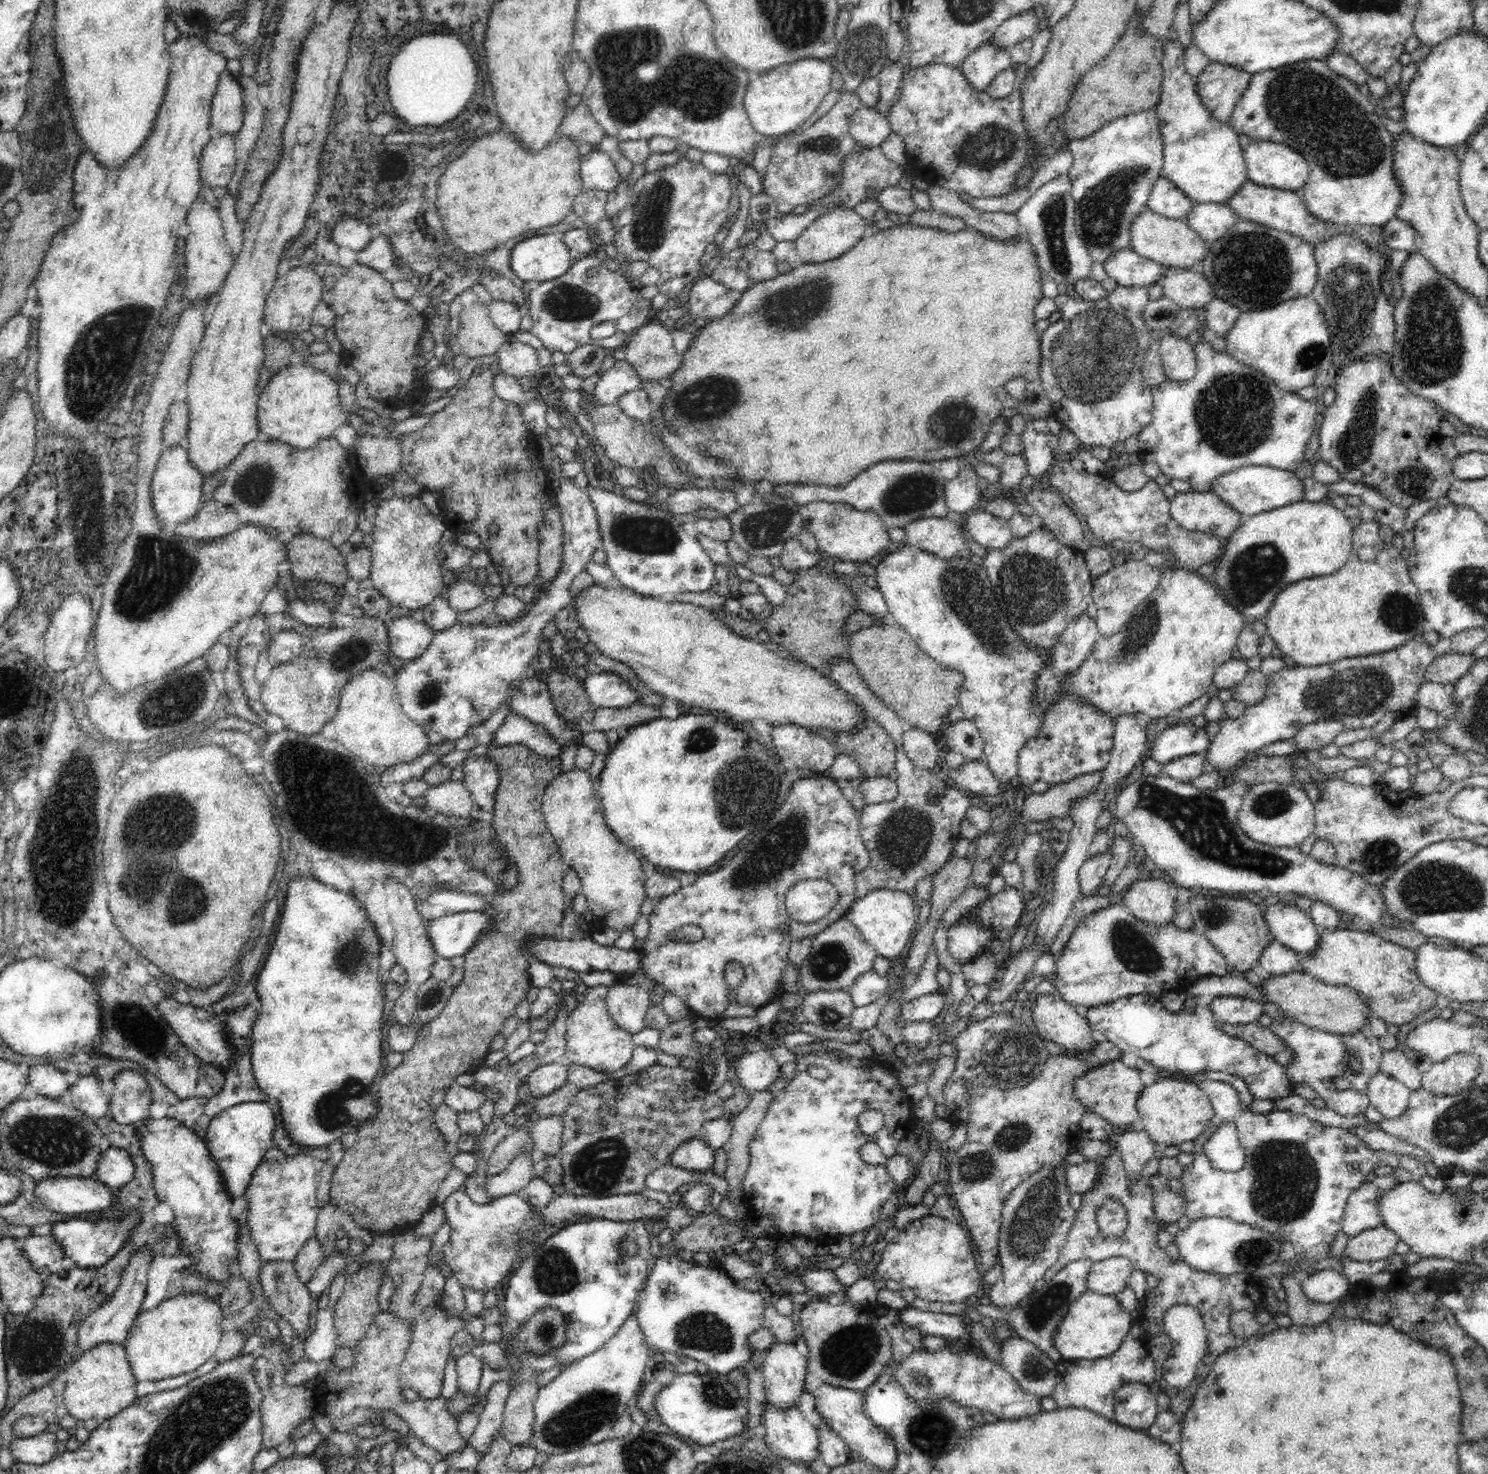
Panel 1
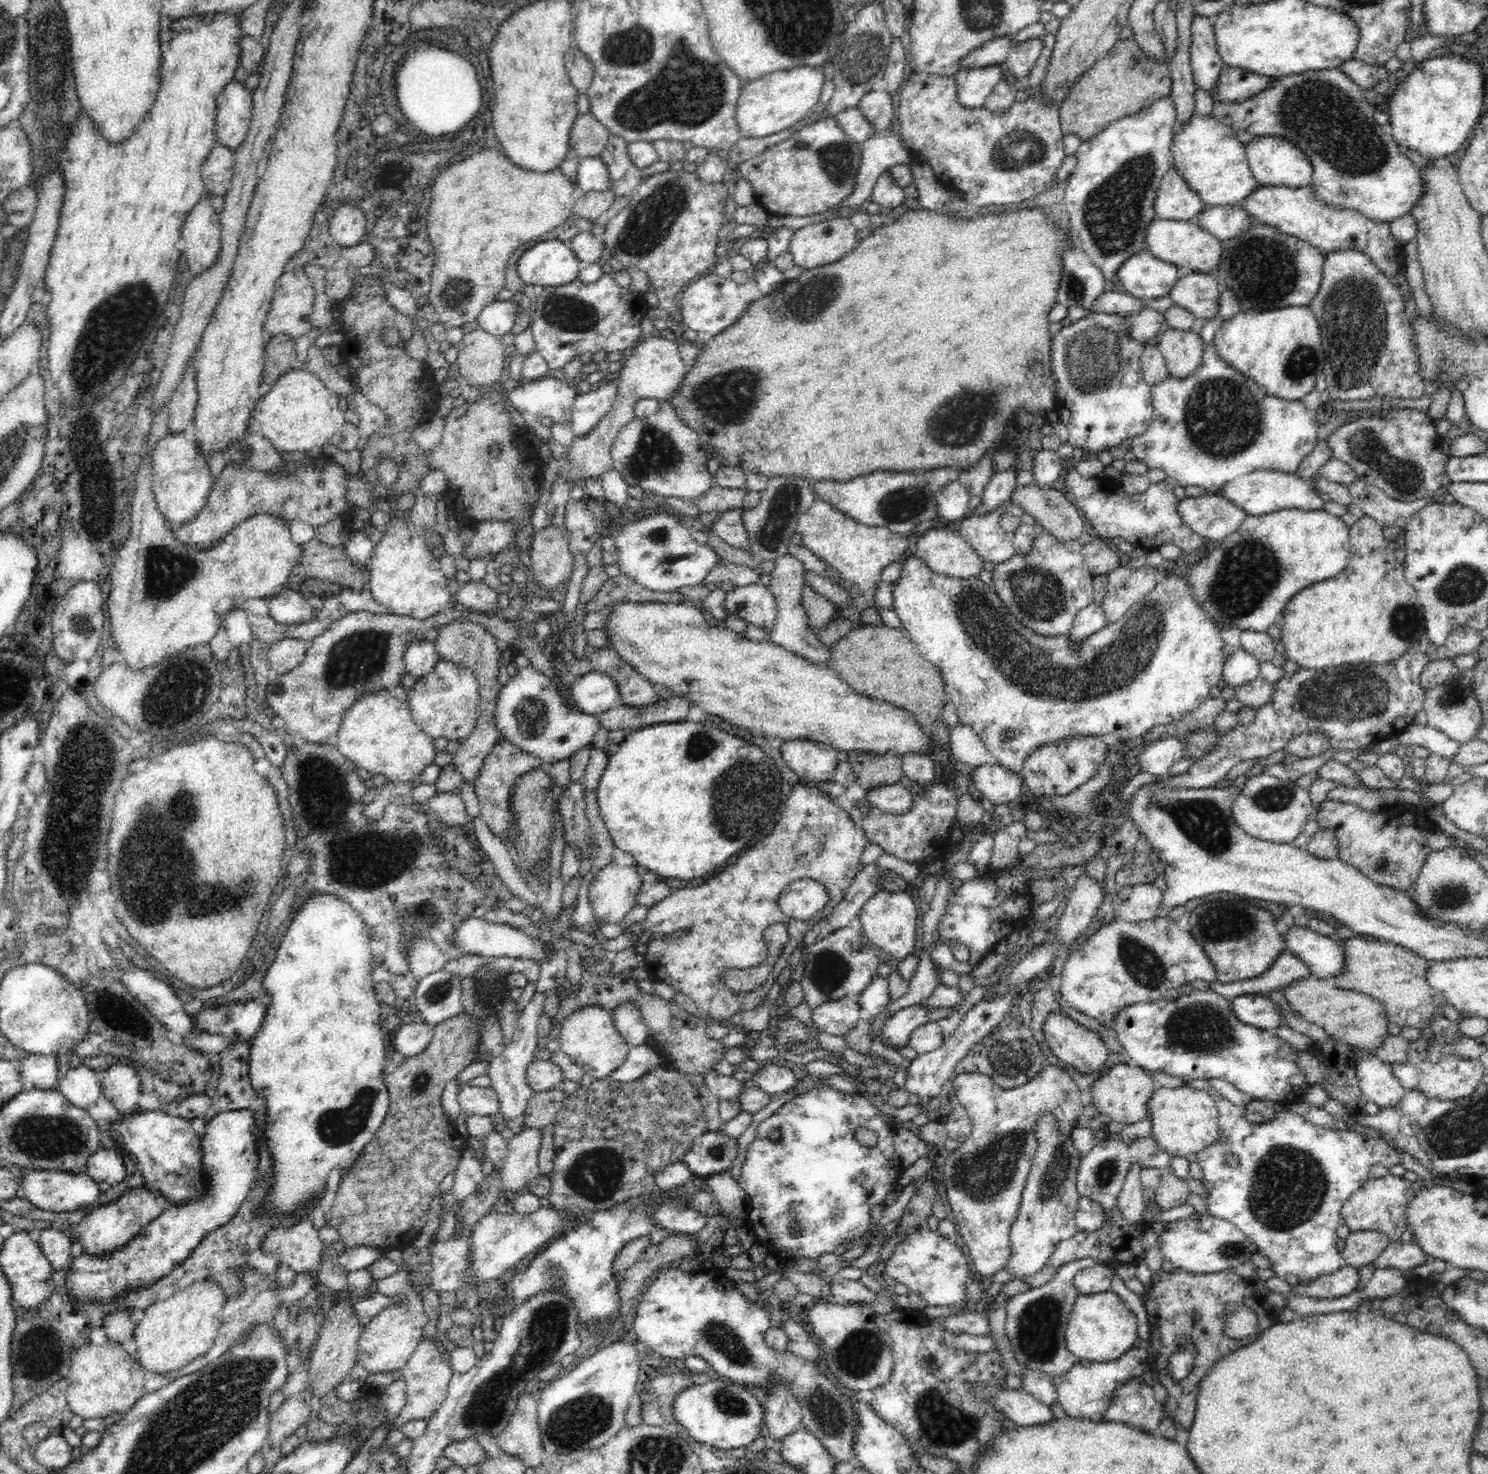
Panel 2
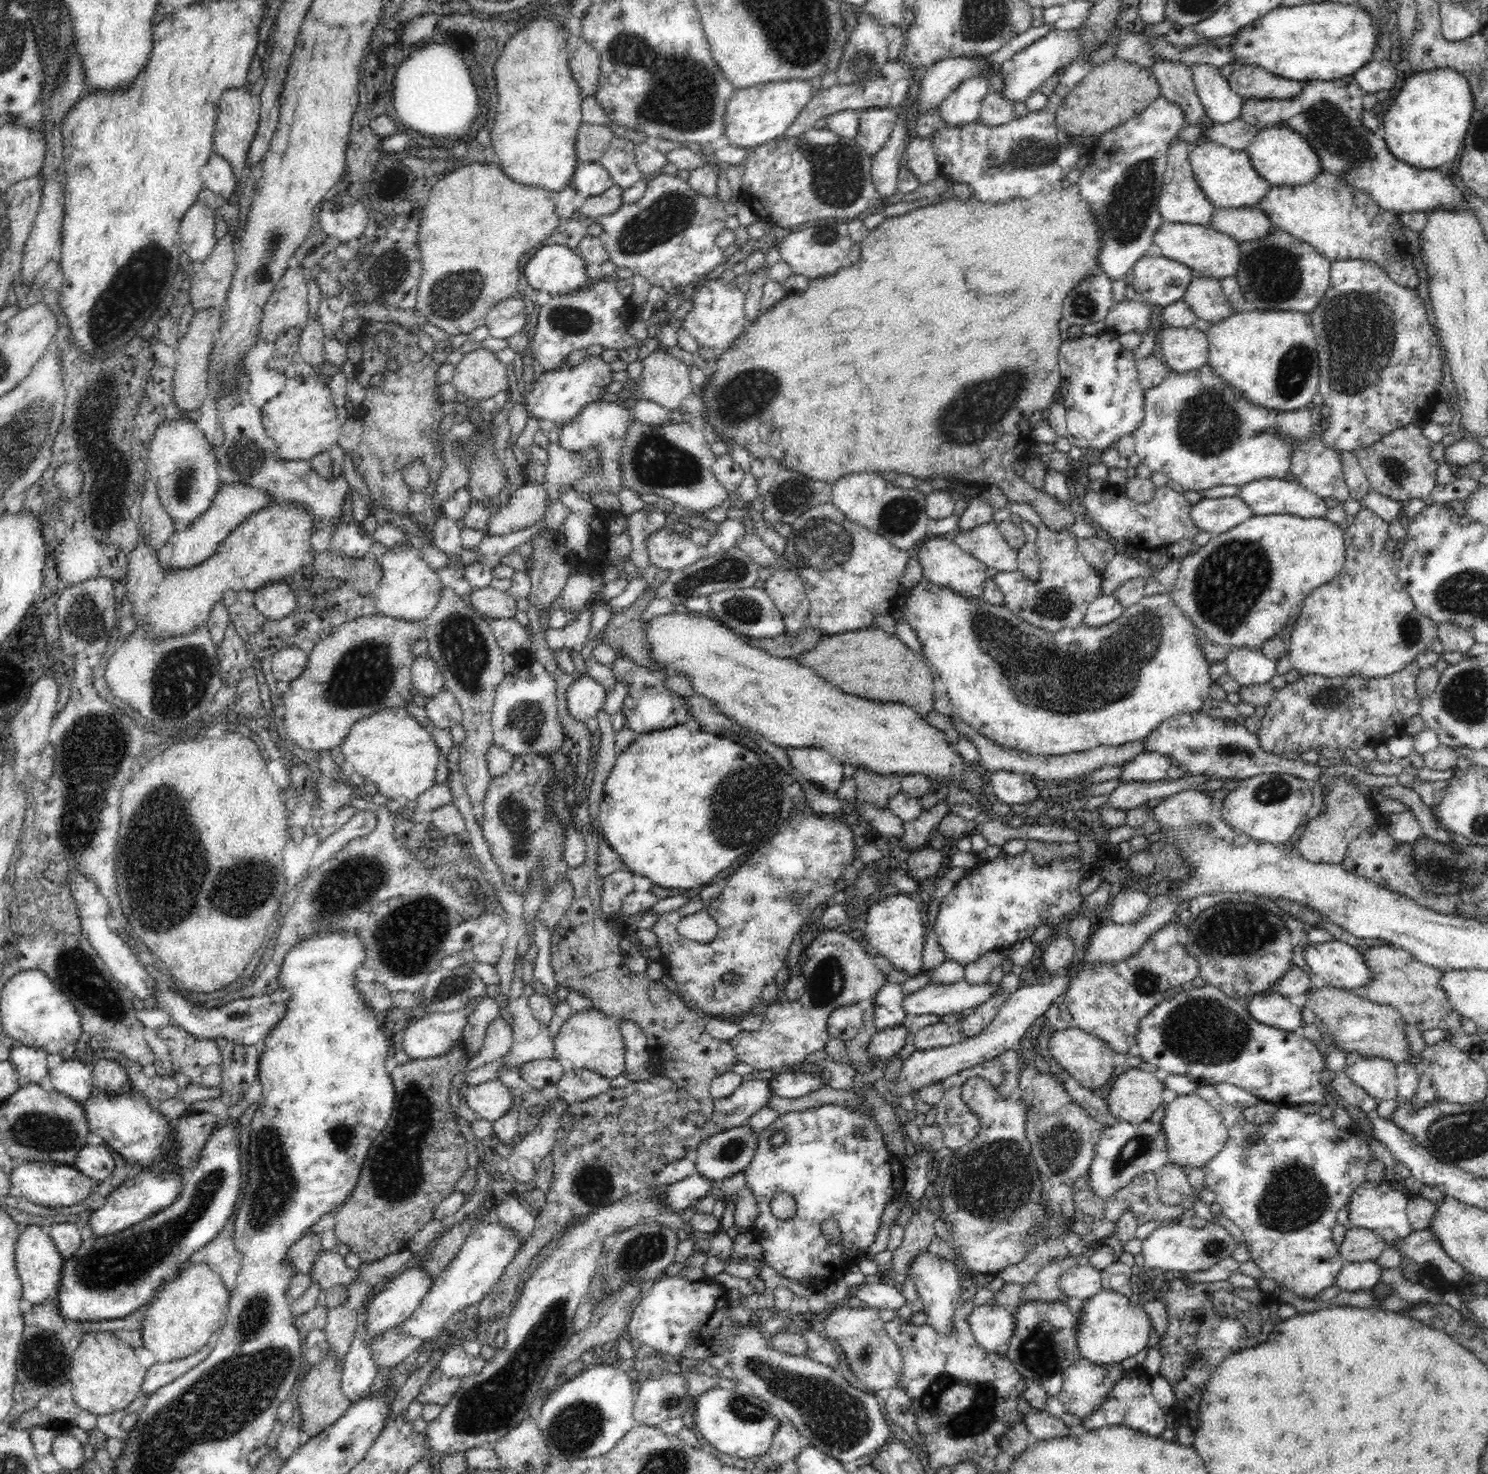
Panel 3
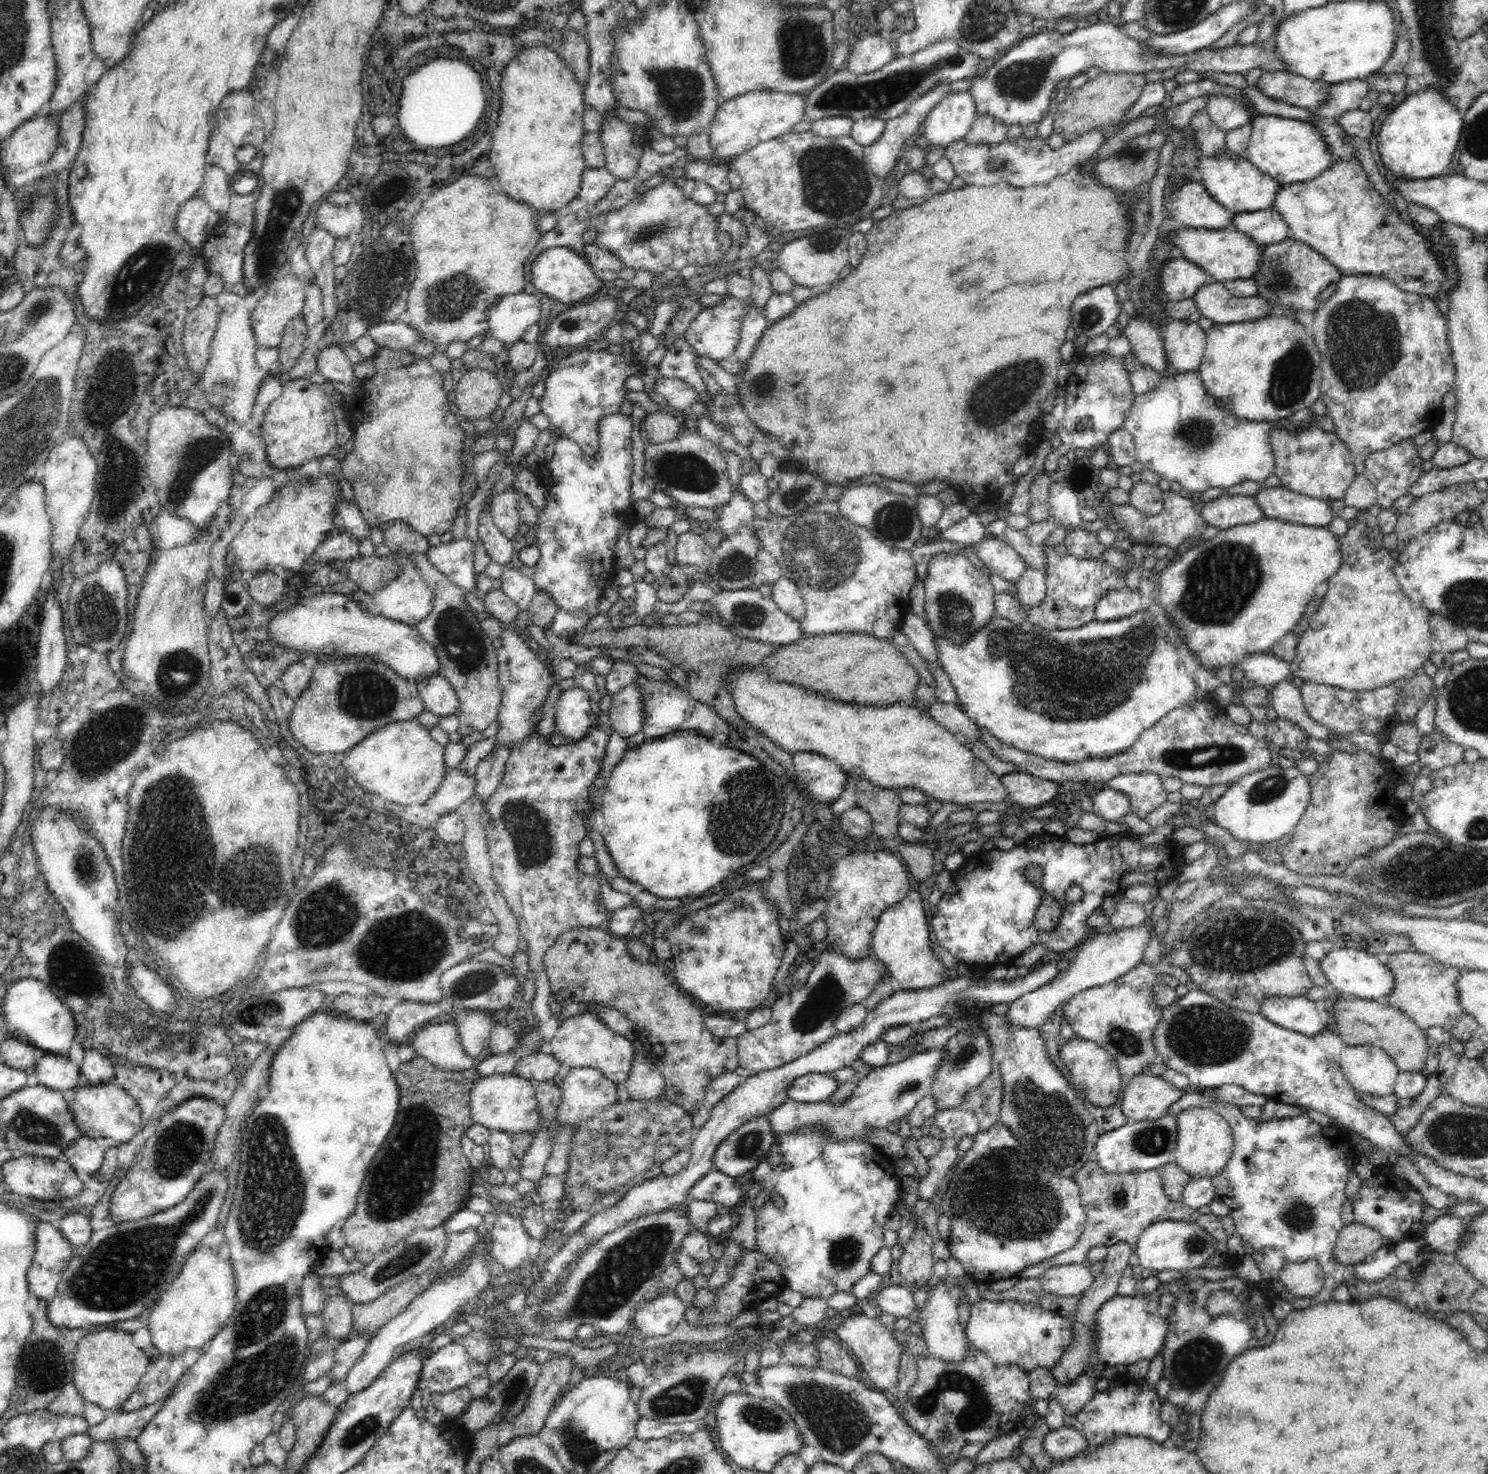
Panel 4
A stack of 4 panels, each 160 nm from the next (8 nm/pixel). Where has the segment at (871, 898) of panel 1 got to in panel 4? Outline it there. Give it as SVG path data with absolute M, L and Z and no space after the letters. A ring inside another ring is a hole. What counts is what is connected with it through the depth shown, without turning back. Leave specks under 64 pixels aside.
M915 888L882 912L872 931L872 956L885 964L888 974L898 979L902 990L936 988L951 980L945 974L944 964L932 952L932 947L922 897Z

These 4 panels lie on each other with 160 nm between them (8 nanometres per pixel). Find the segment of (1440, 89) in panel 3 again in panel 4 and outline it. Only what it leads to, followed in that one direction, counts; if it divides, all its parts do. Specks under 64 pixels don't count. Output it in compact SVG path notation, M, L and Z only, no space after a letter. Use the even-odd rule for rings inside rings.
M1428 87L1408 95L1380 126L1378 147L1384 166L1396 177L1426 180L1442 175L1452 164L1464 130L1464 111L1438 88Z

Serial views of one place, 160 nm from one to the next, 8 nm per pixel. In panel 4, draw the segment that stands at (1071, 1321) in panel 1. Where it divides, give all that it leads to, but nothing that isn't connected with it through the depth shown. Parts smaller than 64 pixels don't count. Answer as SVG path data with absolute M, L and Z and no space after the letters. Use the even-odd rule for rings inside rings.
M1179 1280L1160 1283L1156 1290L1148 1296L1123 1296L1114 1295L1097 1310L1095 1314L1095 1332L1097 1332L1097 1356L1102 1363L1110 1366L1128 1366L1144 1359L1151 1361L1155 1354L1164 1348L1167 1336L1168 1321L1160 1316L1160 1297L1176 1289Z

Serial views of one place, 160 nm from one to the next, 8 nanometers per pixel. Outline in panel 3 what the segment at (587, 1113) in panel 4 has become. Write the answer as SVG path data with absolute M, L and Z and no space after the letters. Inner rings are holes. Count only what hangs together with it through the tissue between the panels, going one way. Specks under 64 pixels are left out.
M569 1070L561 1076L555 1091L563 1104L576 1104L601 1095L611 1087L609 1078L591 1070Z

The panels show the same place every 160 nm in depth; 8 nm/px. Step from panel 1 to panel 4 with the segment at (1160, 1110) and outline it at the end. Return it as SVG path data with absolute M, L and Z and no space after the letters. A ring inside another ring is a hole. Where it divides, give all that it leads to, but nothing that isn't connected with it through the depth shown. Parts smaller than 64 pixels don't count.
M1188 1108L1176 1115L1177 1140L1174 1160L1192 1179L1219 1175L1230 1158L1234 1137L1229 1122L1209 1108Z

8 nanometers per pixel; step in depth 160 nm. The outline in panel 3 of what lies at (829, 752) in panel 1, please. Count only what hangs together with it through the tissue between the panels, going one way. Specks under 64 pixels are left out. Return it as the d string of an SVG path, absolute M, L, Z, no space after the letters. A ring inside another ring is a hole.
M818 747L786 749L792 767L812 784L831 795L840 790L844 780L842 764L828 751Z

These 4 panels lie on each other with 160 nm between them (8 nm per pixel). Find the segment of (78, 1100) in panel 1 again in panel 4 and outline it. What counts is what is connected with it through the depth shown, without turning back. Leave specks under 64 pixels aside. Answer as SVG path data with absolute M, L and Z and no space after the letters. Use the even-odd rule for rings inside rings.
M48 1052L40 1056L35 1068L40 1085L60 1092L81 1086L79 1072L80 1067L68 1057Z

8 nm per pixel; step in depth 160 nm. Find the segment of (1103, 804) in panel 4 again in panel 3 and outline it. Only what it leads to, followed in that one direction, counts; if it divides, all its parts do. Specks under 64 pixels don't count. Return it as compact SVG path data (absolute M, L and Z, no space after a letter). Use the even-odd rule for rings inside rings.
M1184 775L1177 779L1162 779L1154 782L1129 782L1120 783L1109 794L1107 802L1112 808L1118 810L1127 810L1138 808L1140 805L1165 799L1177 792L1190 790L1198 784L1206 784L1208 776L1206 775Z

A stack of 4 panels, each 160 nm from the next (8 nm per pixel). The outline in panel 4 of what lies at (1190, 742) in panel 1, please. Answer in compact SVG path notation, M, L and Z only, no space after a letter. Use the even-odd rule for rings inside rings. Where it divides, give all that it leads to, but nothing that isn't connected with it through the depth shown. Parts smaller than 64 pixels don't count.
M1154 772L1120 773L1105 785L1128 796L1131 812L1142 820L1168 800L1162 777Z

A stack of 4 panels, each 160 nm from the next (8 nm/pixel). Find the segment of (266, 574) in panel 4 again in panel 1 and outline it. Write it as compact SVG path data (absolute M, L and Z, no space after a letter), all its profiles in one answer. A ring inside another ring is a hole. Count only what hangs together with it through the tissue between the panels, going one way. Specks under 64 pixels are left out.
M294 600L288 604L290 604L290 609L286 608L286 613L309 628L323 630L335 627L334 615L330 612L330 608L326 608L326 604L322 604L322 602Z

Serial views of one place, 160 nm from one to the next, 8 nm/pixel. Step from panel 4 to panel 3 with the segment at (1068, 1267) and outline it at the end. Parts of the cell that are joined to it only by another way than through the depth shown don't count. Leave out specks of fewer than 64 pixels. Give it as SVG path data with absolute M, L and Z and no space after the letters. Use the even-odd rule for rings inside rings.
M1091 1265L1072 1266L1060 1274L1058 1285L1067 1298L1076 1297L1083 1301L1103 1289L1101 1271Z

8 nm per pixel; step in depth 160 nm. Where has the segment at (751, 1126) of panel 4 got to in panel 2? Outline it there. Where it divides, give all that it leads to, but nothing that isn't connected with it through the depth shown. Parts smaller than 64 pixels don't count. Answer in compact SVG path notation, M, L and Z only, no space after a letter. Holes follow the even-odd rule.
M706 1131L692 1143L682 1161L696 1176L711 1177L730 1170L737 1150L736 1138L719 1131Z

